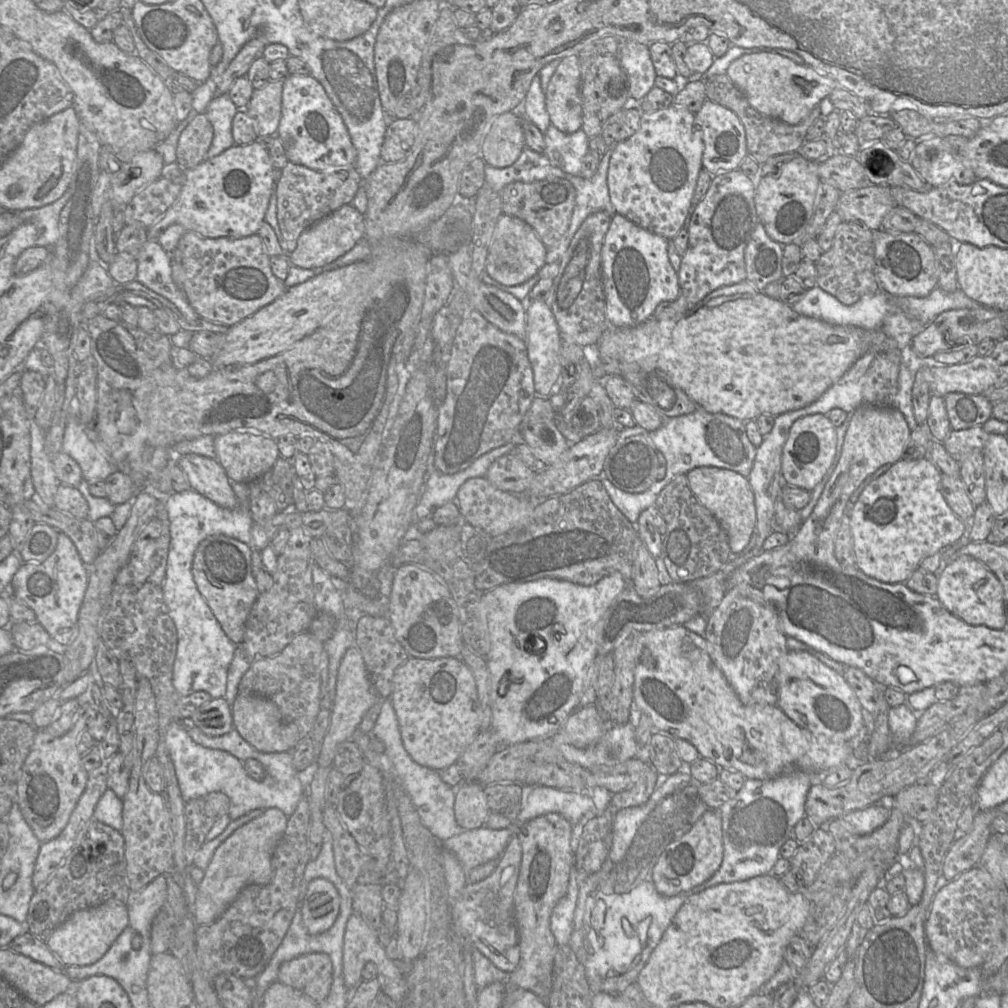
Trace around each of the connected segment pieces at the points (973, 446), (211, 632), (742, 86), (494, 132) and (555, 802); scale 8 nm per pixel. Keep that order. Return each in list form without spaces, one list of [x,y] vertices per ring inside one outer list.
[[[981,427],[952,430],[942,443],[951,457],[959,463],[973,451],[982,451],[989,434]]]
[[[193,489],[171,493],[166,507],[171,540],[162,590],[168,613],[177,631],[172,683],[183,696],[205,691],[212,699],[224,698],[228,670],[237,645],[225,634],[197,588],[193,576],[193,560],[199,544],[212,535],[225,535],[251,545],[254,521],[247,505],[240,503],[233,509],[223,508]]]
[[[752,52],[741,56],[730,64],[726,75],[756,111],[790,125],[805,119],[837,87],[837,83],[829,77],[769,52]]]
[[[521,109],[504,112],[488,127],[481,157],[492,167],[505,168],[519,158],[525,146]]]
[[[523,785],[522,787],[523,787],[522,808],[516,822],[512,824],[511,827],[509,827],[514,830],[514,835],[516,834],[516,830],[518,830],[518,828],[520,828],[528,821],[548,813],[558,813],[562,815],[572,824],[573,826],[572,833],[574,833],[575,826],[583,818],[583,816],[587,813],[595,811],[595,804],[593,802],[593,799],[589,794],[586,793],[567,792],[545,786]]]

